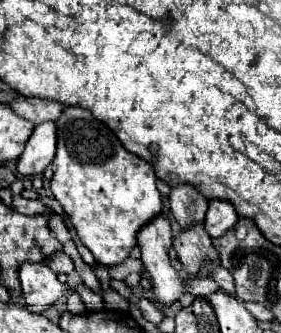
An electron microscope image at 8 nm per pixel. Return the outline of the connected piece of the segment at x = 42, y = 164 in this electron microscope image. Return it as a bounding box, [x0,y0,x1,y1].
[17,121,57,177]

